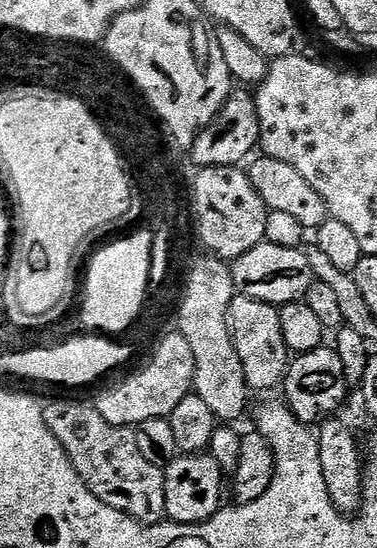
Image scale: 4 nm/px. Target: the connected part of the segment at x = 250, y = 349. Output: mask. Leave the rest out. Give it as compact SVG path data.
M236 293L229 308L229 324L235 351L237 356L241 356L241 364L245 368L248 387L252 391L271 390L274 386L276 389L286 378L289 365L289 351L281 332L279 307Z

